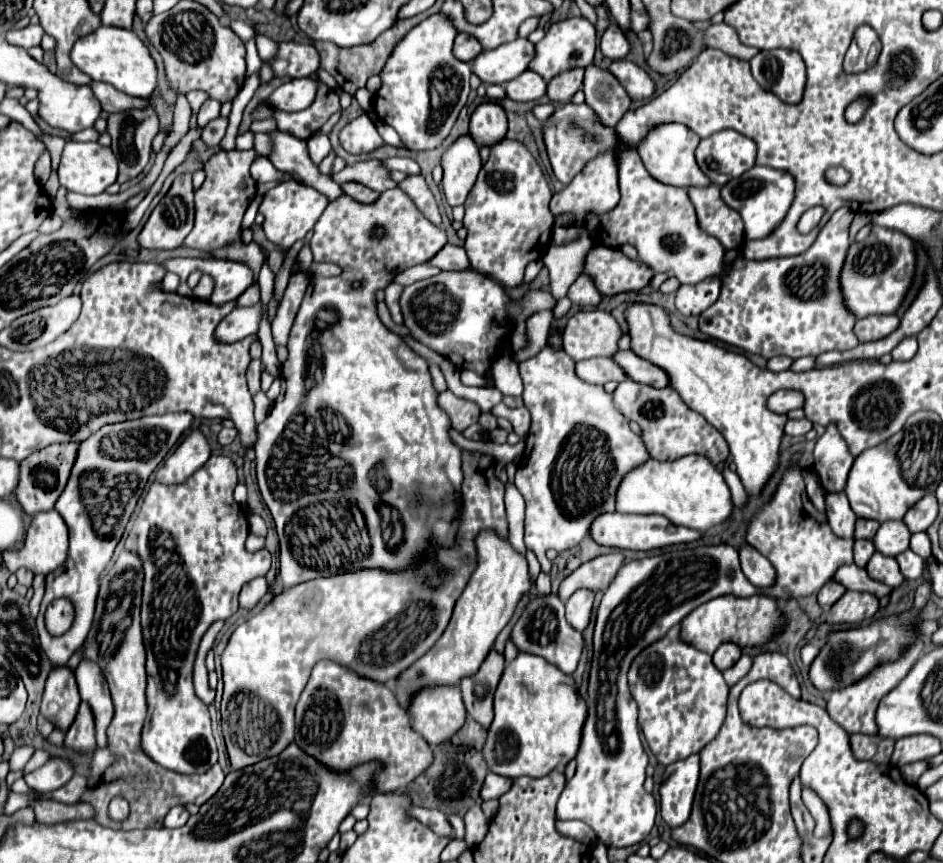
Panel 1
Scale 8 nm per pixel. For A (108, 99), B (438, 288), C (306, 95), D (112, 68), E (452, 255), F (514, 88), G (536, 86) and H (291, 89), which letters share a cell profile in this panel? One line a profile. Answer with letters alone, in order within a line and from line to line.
A
B
C H
D
E
F G

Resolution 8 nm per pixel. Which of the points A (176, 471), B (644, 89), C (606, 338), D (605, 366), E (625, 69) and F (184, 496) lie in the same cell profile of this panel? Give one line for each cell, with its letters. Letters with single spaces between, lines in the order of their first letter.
A
B E
C
D
F

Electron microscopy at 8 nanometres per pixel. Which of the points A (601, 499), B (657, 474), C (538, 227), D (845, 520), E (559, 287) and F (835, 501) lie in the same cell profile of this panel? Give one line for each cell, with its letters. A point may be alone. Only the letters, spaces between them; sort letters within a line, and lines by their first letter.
A
B
C
D F
E

